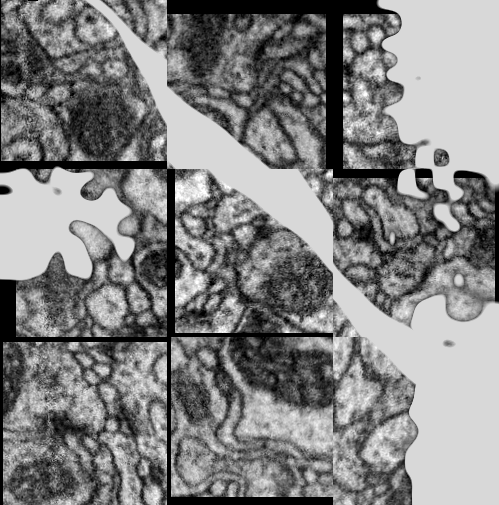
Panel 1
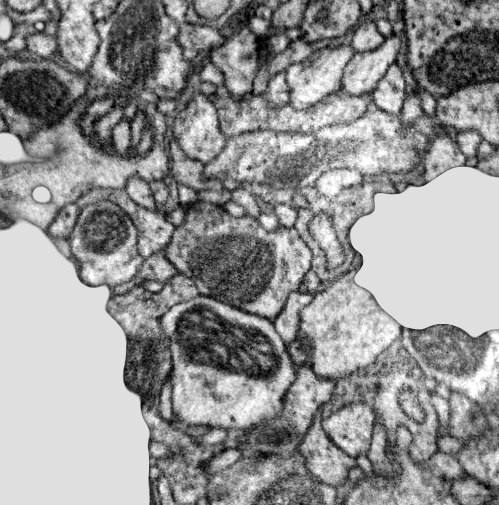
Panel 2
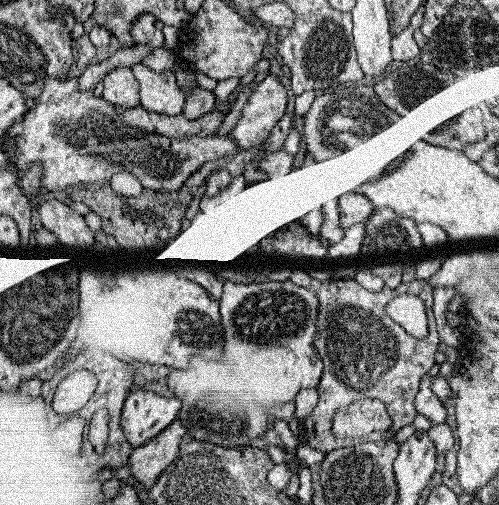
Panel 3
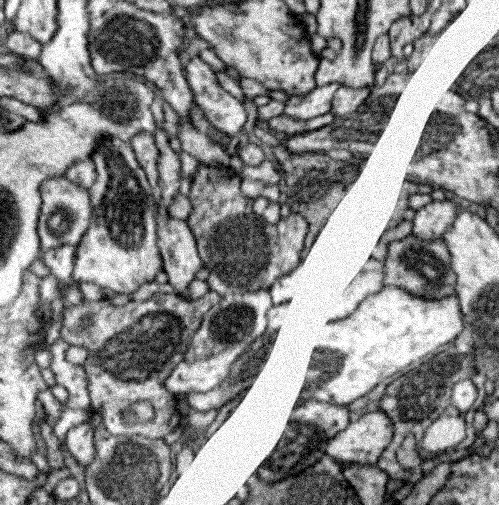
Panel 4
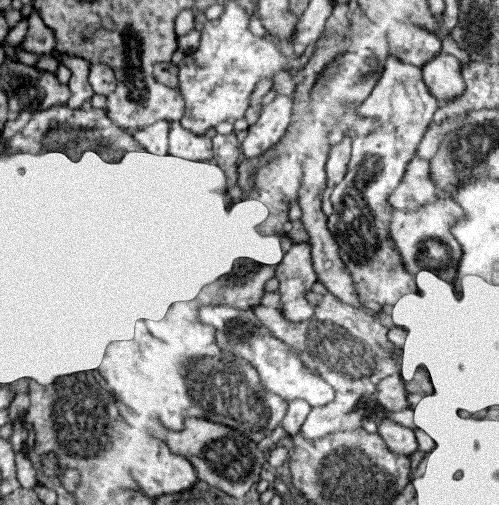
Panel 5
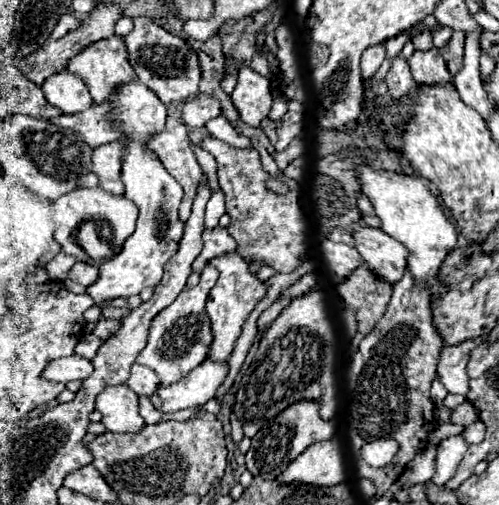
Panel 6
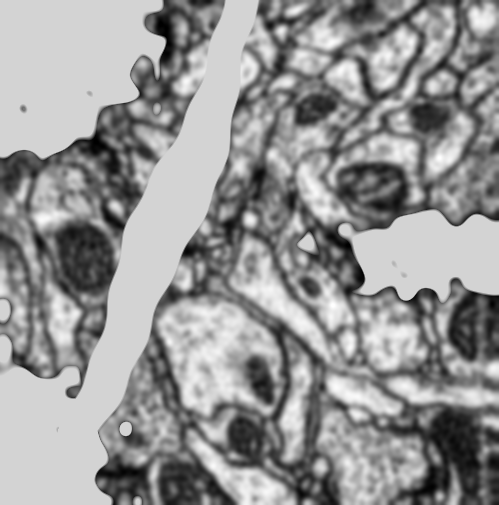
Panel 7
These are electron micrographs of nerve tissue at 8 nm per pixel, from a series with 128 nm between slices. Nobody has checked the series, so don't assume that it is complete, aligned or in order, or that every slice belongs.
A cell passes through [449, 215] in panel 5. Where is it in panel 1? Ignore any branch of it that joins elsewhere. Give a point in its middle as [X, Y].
[106, 305]

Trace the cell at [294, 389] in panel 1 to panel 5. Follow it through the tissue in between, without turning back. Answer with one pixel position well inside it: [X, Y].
[281, 372]

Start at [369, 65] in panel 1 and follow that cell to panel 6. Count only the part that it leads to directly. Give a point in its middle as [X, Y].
[289, 126]

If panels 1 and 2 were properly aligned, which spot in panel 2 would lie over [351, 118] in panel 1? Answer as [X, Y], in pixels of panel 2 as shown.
[265, 115]

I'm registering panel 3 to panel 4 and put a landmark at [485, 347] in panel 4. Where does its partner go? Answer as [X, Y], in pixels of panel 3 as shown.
[55, 336]

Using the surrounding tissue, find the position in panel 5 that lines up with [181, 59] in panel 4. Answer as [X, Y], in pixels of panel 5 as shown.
[292, 99]

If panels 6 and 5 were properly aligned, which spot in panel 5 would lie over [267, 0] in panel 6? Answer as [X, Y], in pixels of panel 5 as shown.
[268, 30]

